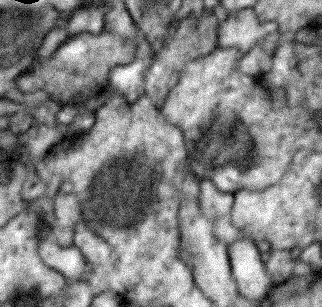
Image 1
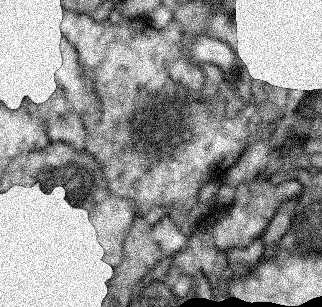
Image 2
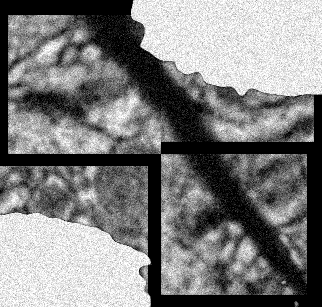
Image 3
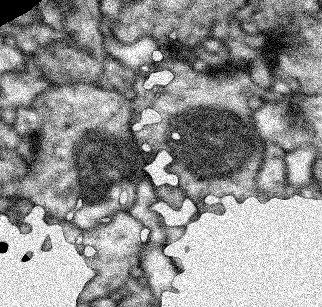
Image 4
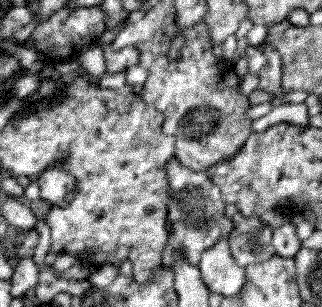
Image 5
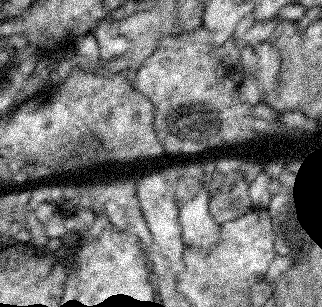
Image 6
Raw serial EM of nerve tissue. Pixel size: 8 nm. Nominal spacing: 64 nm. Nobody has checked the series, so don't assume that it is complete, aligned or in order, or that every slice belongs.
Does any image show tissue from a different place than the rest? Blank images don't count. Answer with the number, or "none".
none

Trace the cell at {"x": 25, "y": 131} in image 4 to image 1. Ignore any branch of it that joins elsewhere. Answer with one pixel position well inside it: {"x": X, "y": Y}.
{"x": 256, "y": 63}

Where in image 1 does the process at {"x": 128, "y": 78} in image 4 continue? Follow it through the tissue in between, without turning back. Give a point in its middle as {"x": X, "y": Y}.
{"x": 198, "y": 37}

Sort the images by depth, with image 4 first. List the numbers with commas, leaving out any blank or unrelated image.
4, 1, 2, 6, 5, 3

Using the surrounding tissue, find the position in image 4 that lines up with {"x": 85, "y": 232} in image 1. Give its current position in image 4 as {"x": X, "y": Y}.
{"x": 268, "y": 150}

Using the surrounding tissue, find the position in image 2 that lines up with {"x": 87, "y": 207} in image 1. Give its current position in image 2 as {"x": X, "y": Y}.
{"x": 192, "y": 106}

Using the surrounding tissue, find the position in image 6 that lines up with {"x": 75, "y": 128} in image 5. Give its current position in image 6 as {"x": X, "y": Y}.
{"x": 68, "y": 123}

